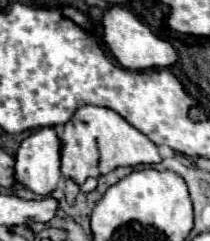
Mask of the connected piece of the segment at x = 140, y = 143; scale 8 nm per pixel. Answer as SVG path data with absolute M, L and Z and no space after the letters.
M83 105L75 115L59 127L59 137L63 141L61 149L61 173L71 177L81 185L87 177L101 177L121 165L151 165L159 163L161 155L157 145L151 143L143 133L139 133L131 123L127 123L119 113L107 107Z

